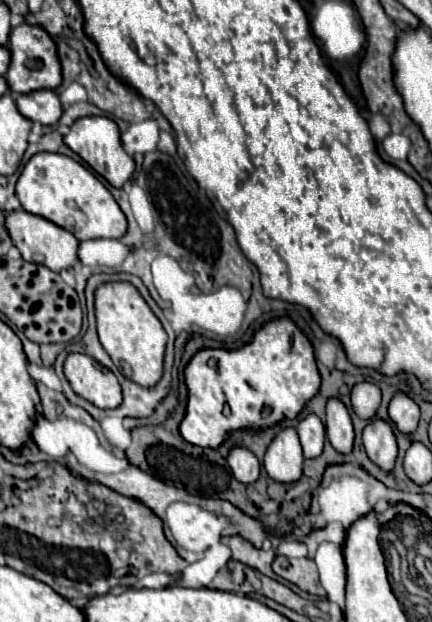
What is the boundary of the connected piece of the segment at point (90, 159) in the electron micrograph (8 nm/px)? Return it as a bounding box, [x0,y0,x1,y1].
[63,117,135,187]

